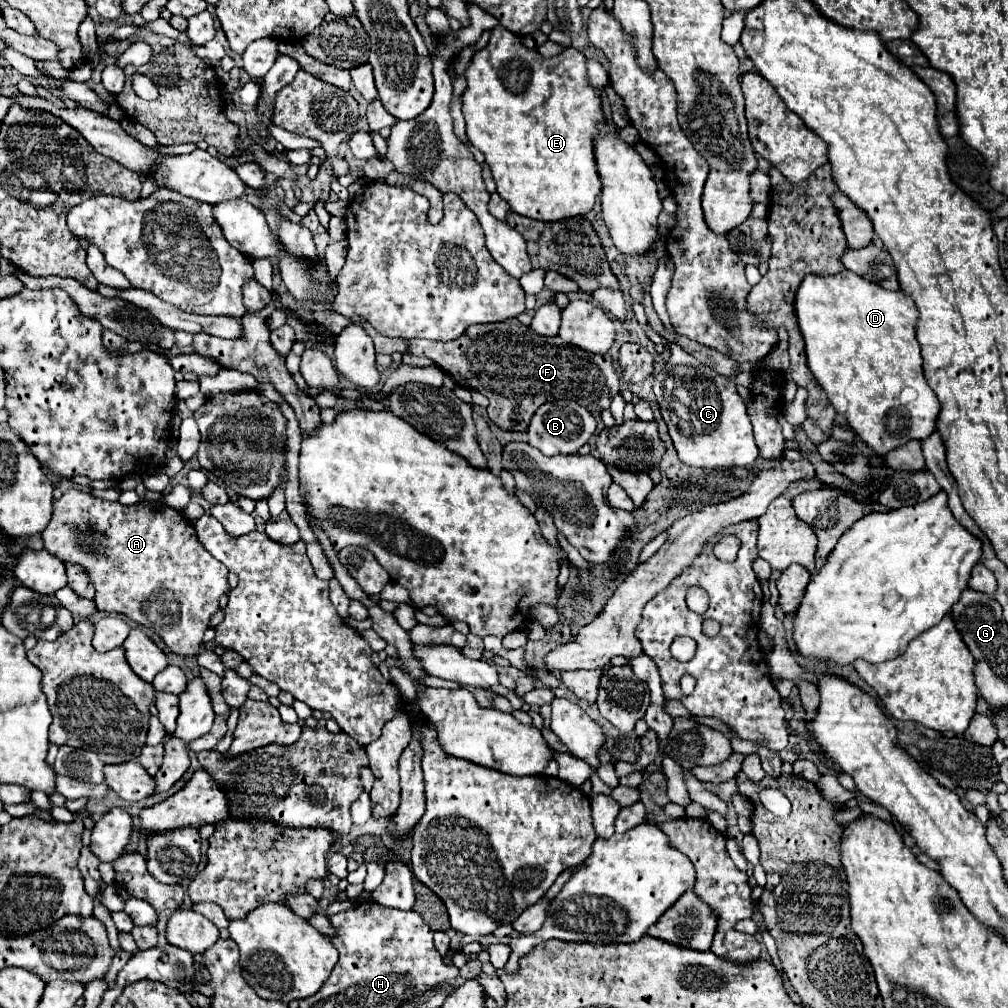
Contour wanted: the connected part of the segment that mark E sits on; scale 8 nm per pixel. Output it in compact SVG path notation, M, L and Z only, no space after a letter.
M493 30L489 46L475 52L475 58L467 68L467 90L463 94L467 138L485 154L485 162L493 172L499 196L513 212L533 220L557 222L587 216L589 210L593 210L601 192L593 154L593 134L597 132L597 124L603 120L601 112L601 100L587 82L585 56L575 48L567 48L547 62L537 50L529 50L517 42L513 34Z

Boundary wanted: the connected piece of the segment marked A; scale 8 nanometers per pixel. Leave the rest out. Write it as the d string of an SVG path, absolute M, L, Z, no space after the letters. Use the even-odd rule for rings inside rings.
M67 490L53 502L53 516L43 530L45 550L63 562L87 568L95 584L95 604L101 612L125 614L137 624L161 636L165 646L179 656L197 656L203 650L203 634L209 618L219 610L219 598L229 592L227 568L217 562L199 542L183 514L163 502L139 502L123 506L93 498L83 490Z

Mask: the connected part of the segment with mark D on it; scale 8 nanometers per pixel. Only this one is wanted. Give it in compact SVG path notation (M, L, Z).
M849 270L835 276L809 274L797 290L795 314L805 338L809 370L827 392L837 414L847 418L849 426L867 446L887 454L909 440L925 440L927 434L935 432L939 400L923 378L923 360L915 338L919 310L905 292L887 292Z

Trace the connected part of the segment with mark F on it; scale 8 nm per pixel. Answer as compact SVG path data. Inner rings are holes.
M509 318L497 324L477 324L469 326L463 336L451 342L440 342L414 338L408 341L409 354L431 358L443 372L447 372L459 386L479 390L487 396L491 404L491 422L495 422L501 430L523 432L527 430L535 410L551 400L575 400L585 406L589 412L607 410L613 396L619 392L619 376L613 366L613 358L609 354L591 354L577 346L565 344L559 336L547 338L535 334L529 326L523 326L517 318Z

